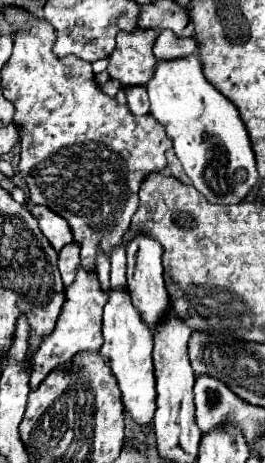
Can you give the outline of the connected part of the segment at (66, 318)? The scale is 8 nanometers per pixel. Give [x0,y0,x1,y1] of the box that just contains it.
[30,265,108,389]

